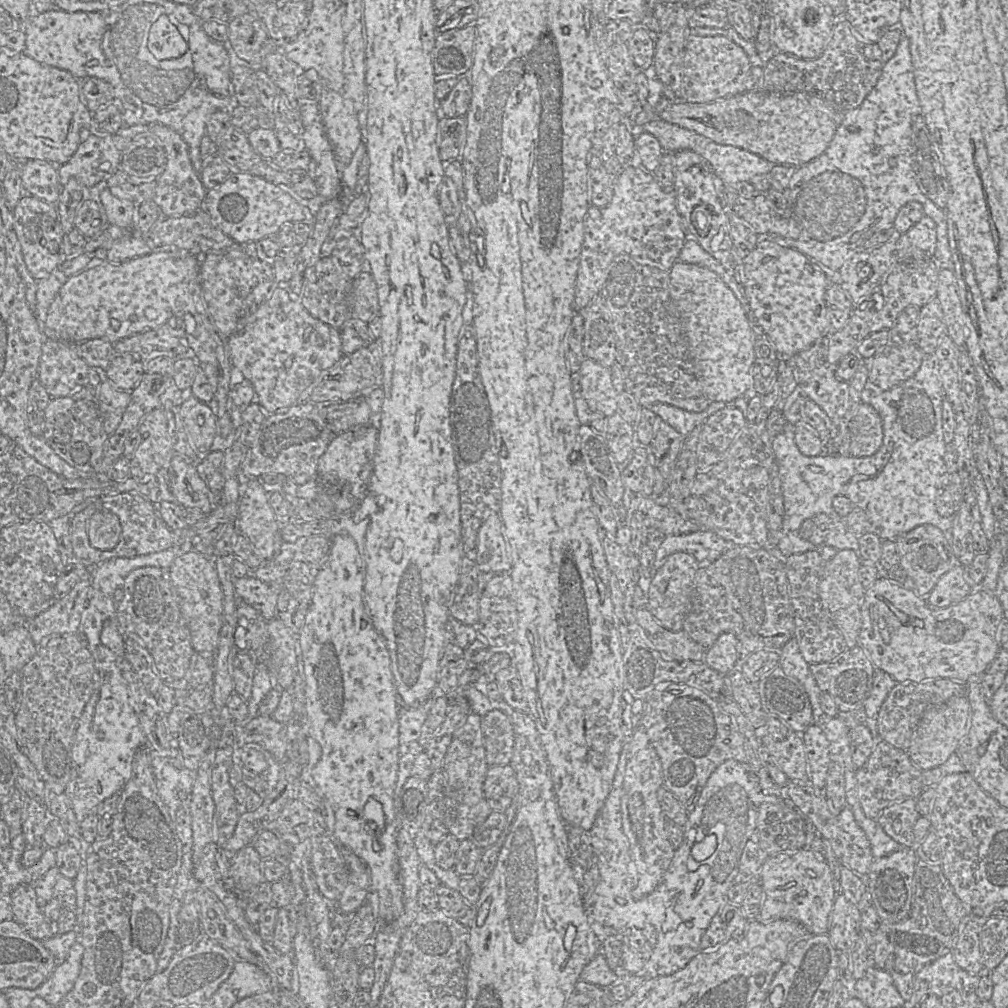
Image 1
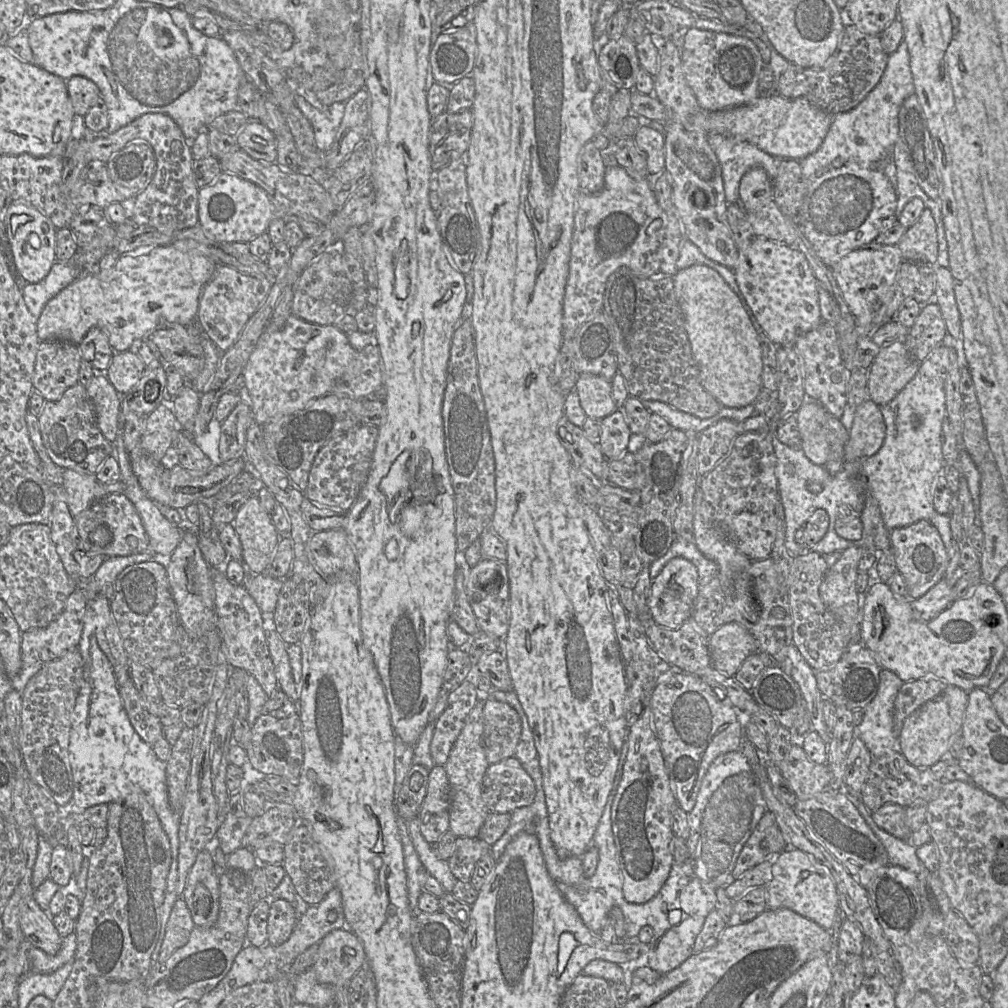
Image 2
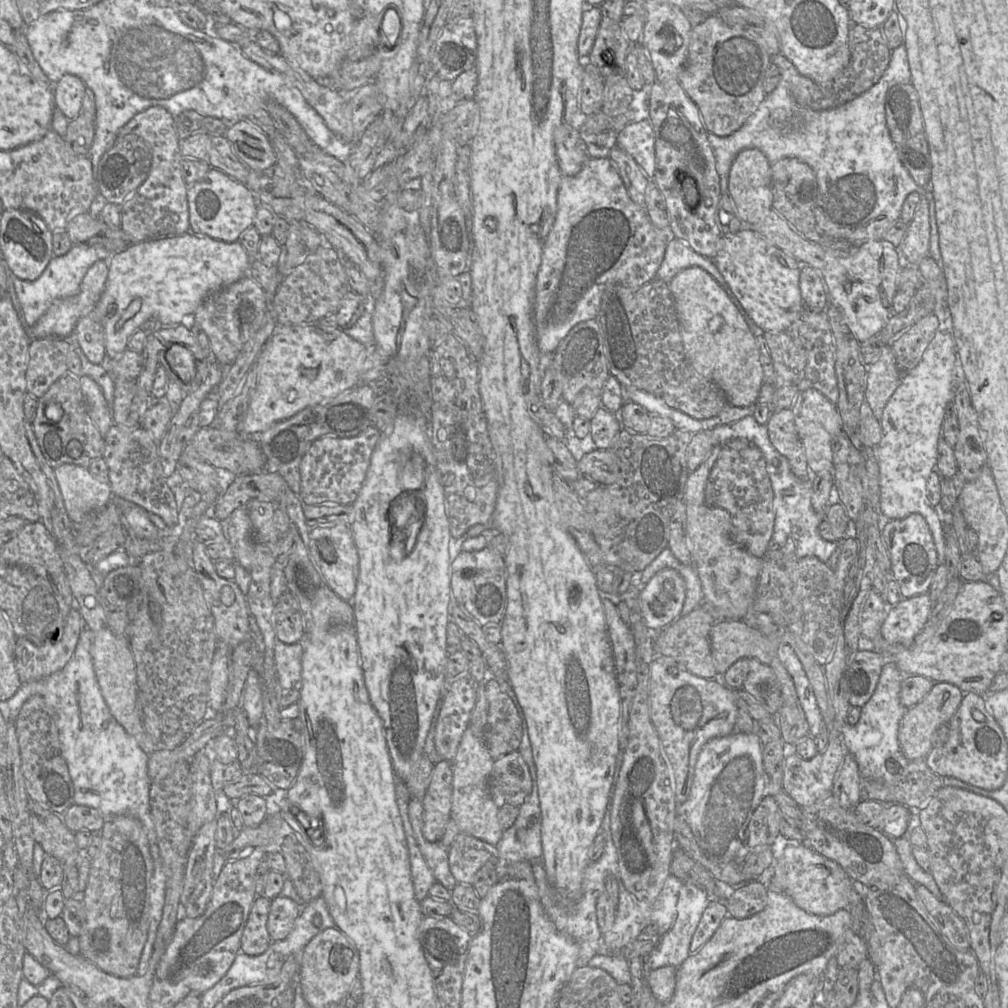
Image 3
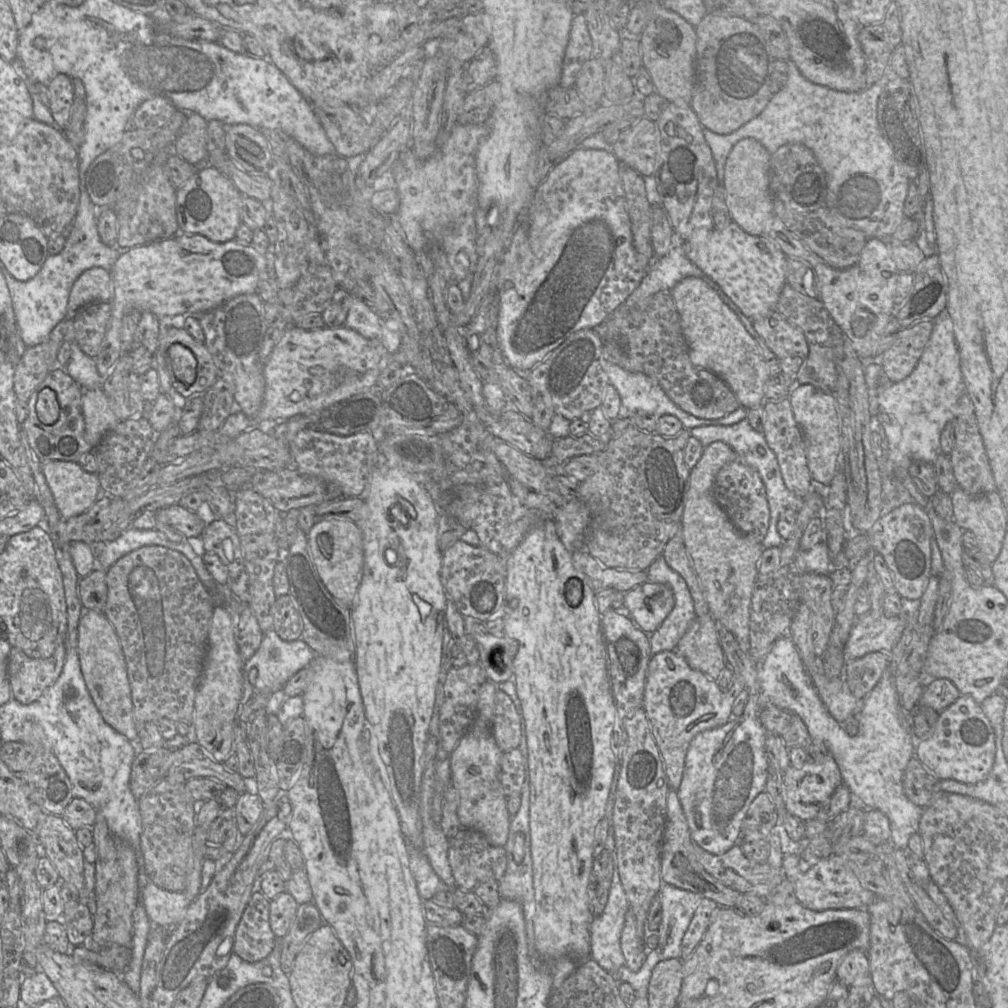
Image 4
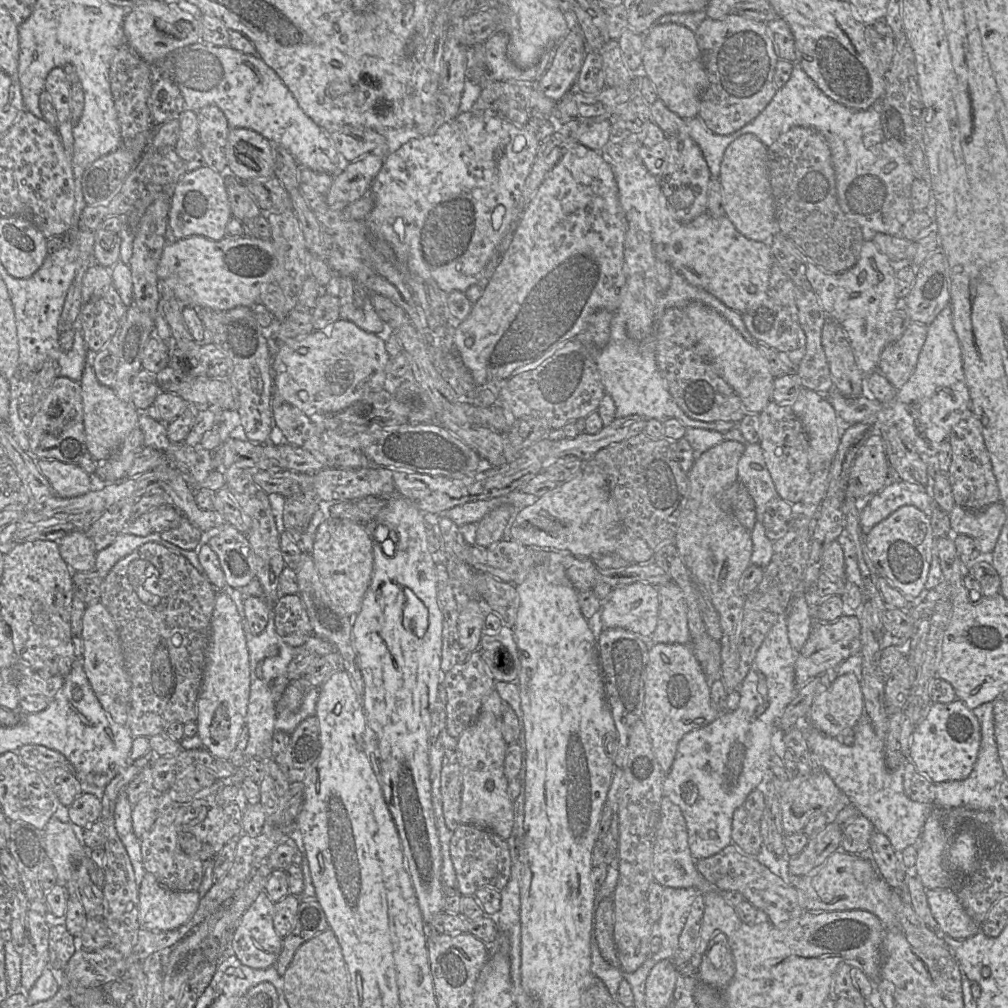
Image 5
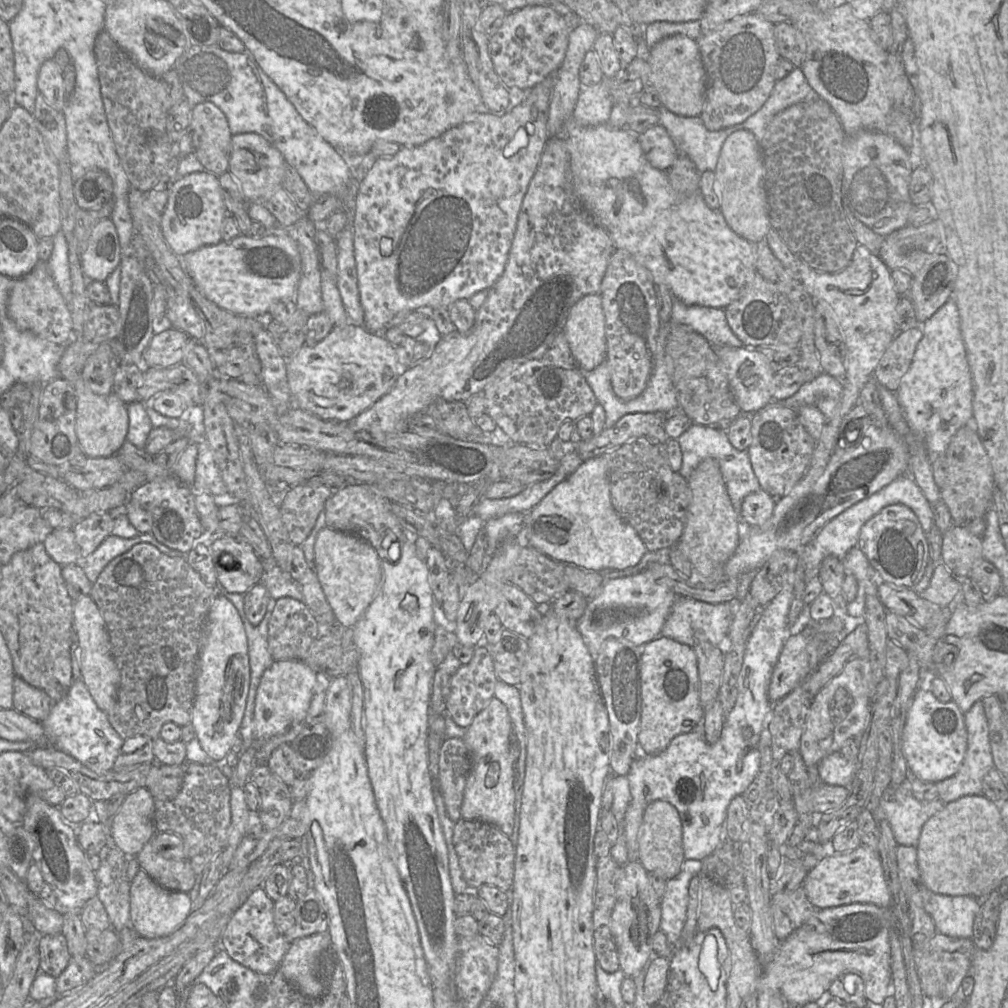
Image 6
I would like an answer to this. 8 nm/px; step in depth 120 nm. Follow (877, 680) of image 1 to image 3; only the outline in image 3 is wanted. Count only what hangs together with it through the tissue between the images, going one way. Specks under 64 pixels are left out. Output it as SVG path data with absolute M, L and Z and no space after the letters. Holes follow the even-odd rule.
M887 660L876 687L869 701L861 707L861 716L854 726L845 724L841 727L847 753L851 754L859 768L862 779L881 779L883 776L891 776L885 767L887 760L891 764L897 764L904 769L910 762L903 754L899 741L898 730L900 722L906 712L906 708L900 702L901 684L905 675L898 669L897 665Z

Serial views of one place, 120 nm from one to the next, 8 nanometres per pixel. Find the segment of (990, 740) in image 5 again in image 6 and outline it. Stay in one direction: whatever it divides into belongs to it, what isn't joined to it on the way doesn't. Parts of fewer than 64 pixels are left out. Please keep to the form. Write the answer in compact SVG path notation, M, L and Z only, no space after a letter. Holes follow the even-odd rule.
M976 701L964 716L967 730L967 750L963 761L959 770L953 776L935 783L938 799L944 804L967 795L982 795L983 778L994 767L989 740L989 726L982 701Z

